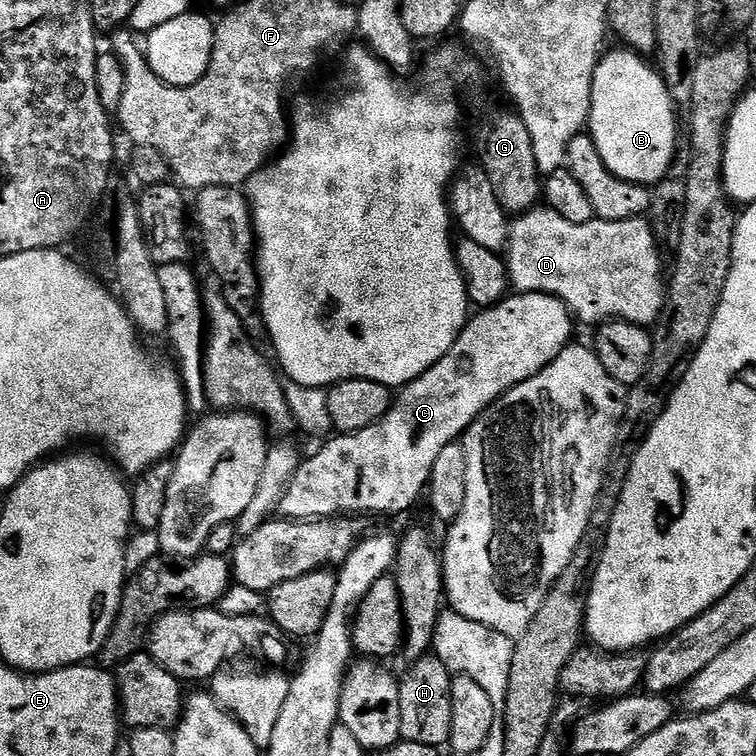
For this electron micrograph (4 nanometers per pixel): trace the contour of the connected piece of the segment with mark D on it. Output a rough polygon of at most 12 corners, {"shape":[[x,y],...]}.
{"shape":[[649,219],[511,221],[517,292],[577,321],[655,325],[667,303]]}

